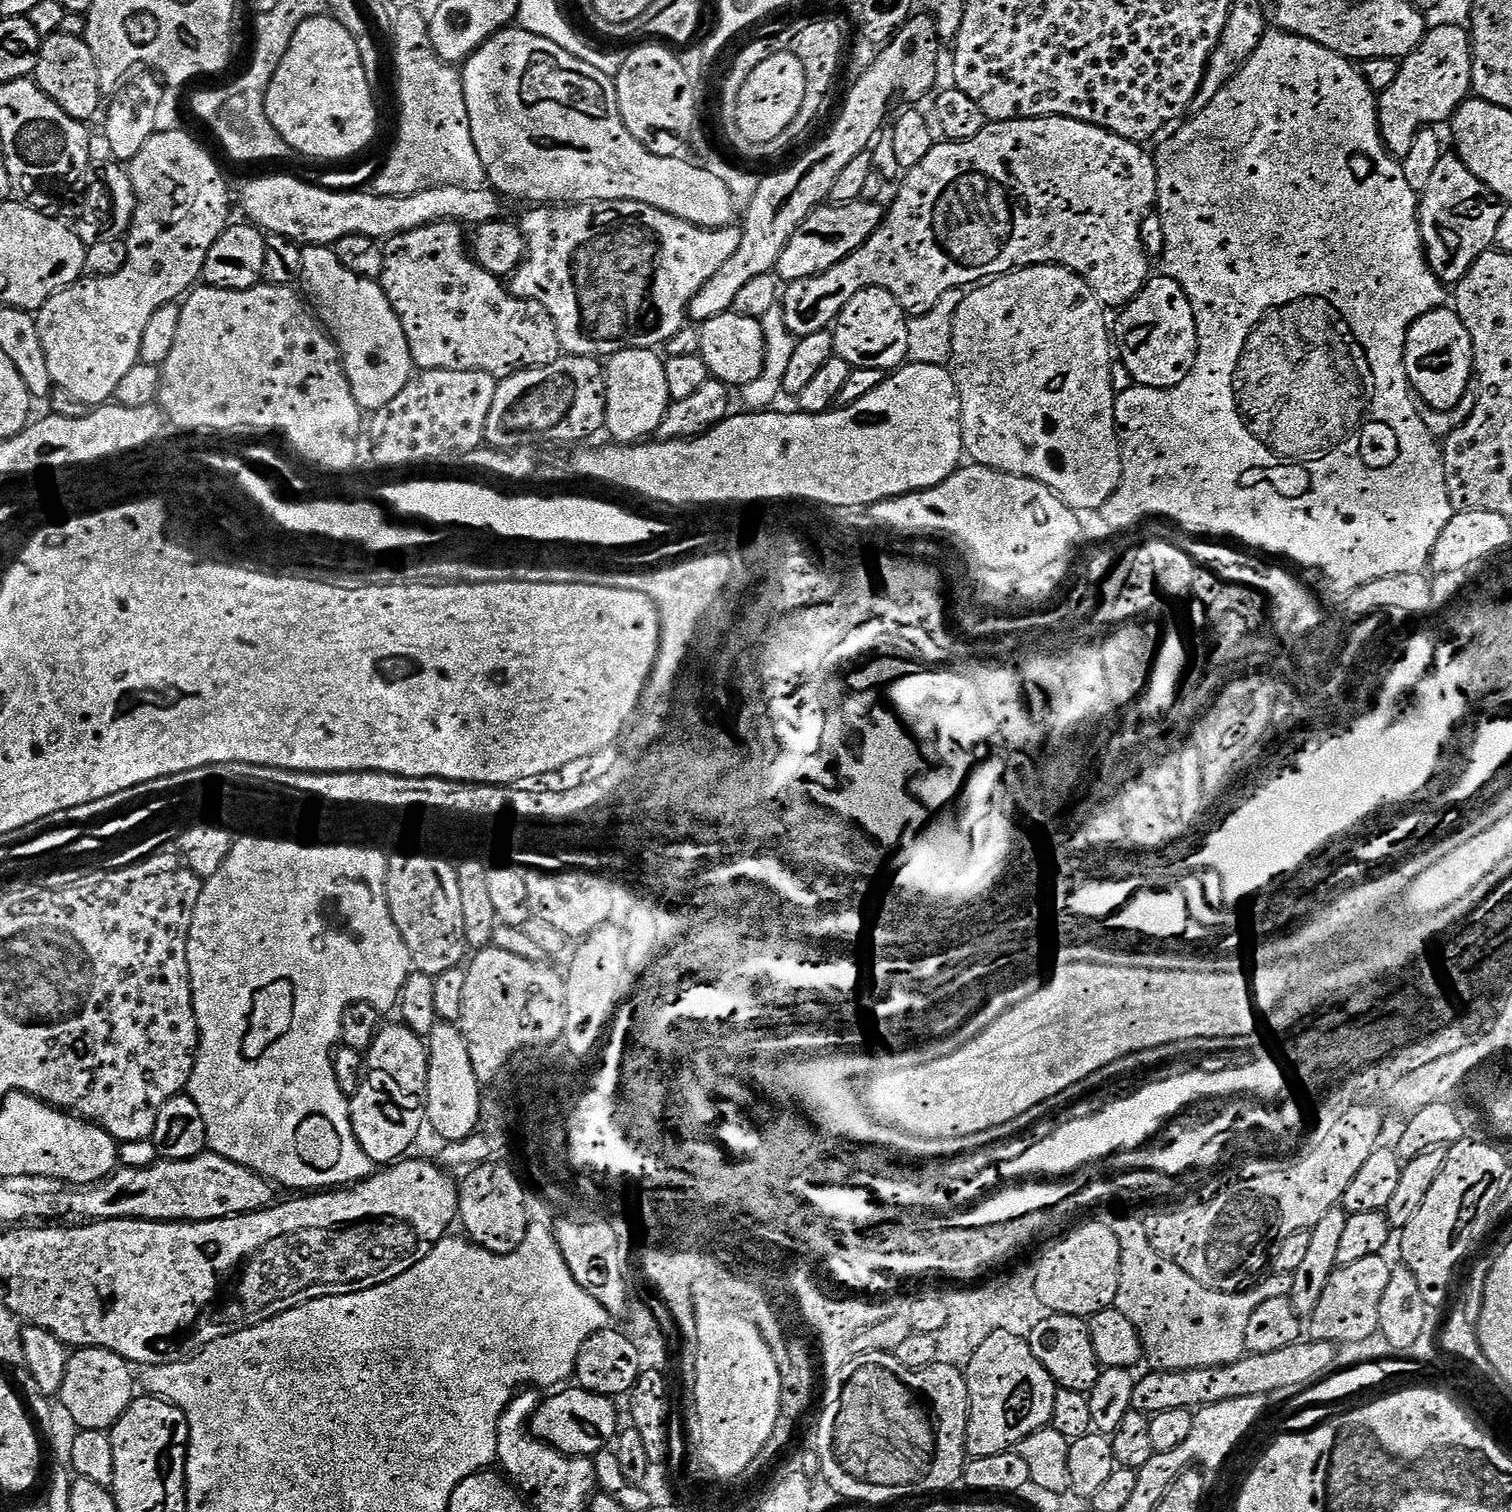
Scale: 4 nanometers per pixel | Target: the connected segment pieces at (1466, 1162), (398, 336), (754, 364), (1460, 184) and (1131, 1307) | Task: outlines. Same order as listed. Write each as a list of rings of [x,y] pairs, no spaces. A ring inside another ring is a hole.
[[[1463,1138],[1447,1149],[1445,1162],[1436,1173],[1433,1185],[1405,1224],[1400,1236],[1402,1264],[1412,1271],[1417,1286],[1429,1305],[1440,1304],[1448,1296],[1452,1275],[1461,1263],[1452,1252],[1452,1228],[1456,1228],[1456,1212],[1462,1212],[1460,1200],[1468,1196],[1468,1184],[1488,1184],[1493,1174],[1505,1174],[1504,1156],[1492,1144]]]
[[[304,246],[300,248],[301,262],[298,275],[299,283],[304,283],[303,291],[312,295],[311,303],[316,303],[315,311],[319,319],[326,325],[331,339],[337,349],[343,350],[342,369],[354,398],[361,410],[374,414],[382,406],[386,406],[400,391],[408,385],[414,375],[414,365],[406,334],[402,330],[402,322],[394,314],[383,288],[375,280],[367,280],[358,274],[350,274],[342,262],[333,254],[328,246]]]
[[[733,311],[723,312],[703,321],[699,328],[698,355],[706,362],[711,379],[720,380],[736,390],[741,390],[748,383],[758,380],[762,374],[767,346],[759,319],[746,317]]]
[[[1455,154],[1441,155],[1430,183],[1418,196],[1420,233],[1432,273],[1445,286],[1454,286],[1483,252],[1494,245],[1494,230],[1502,222],[1505,205]]]
[[[1120,1216],[1110,1227],[1120,1243],[1120,1280],[1114,1306],[1134,1322],[1147,1359],[1156,1363],[1153,1365],[1164,1370],[1198,1368],[1245,1355],[1246,1322],[1266,1298],[1265,1293],[1220,1292],[1198,1282],[1154,1250],[1141,1217]]]

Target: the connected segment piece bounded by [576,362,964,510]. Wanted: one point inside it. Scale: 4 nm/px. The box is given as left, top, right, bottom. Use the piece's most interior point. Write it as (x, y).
(904, 436)

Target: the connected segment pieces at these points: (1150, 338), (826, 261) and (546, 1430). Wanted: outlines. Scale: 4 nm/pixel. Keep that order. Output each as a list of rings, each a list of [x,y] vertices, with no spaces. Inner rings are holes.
[[[1163,274],[1153,275],[1144,288],[1129,304],[1125,304],[1119,313],[1120,321],[1114,324],[1114,348],[1118,360],[1133,376],[1135,383],[1142,388],[1173,388],[1178,386],[1190,374],[1196,361],[1198,334],[1194,322],[1194,310],[1178,282]]]
[[[856,202],[851,206],[819,206],[799,225],[780,252],[774,272],[781,281],[808,280],[830,270],[845,260],[853,250],[863,246],[884,219],[885,209],[879,203]]]
[[[568,1387],[560,1390],[565,1392],[557,1391],[552,1394],[557,1396],[552,1396],[549,1400],[547,1397],[537,1407],[532,1413],[530,1431],[536,1439],[543,1440],[545,1444],[551,1444],[559,1452],[565,1452],[567,1456],[595,1457],[595,1452],[602,1451],[604,1443],[608,1439],[611,1441],[617,1435],[616,1408],[612,1405],[615,1403],[609,1397],[600,1396],[596,1392],[587,1392],[582,1387]]]

